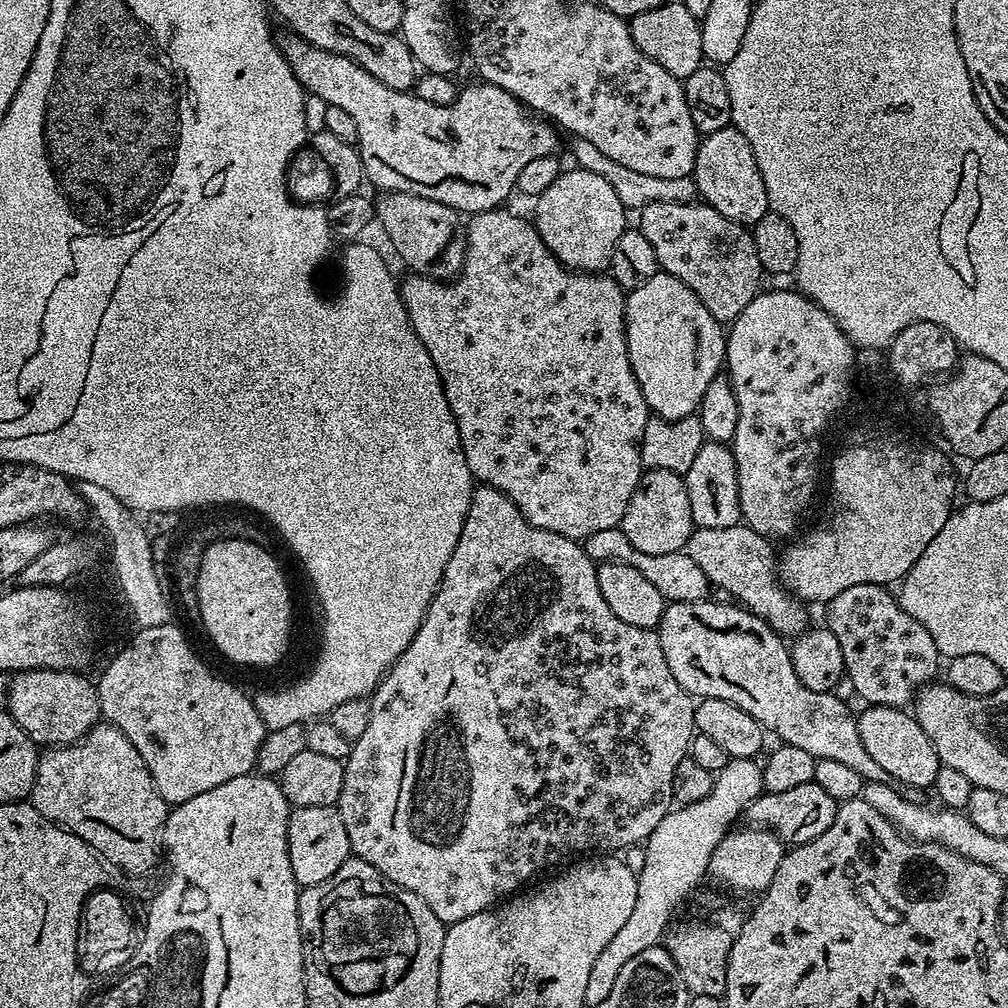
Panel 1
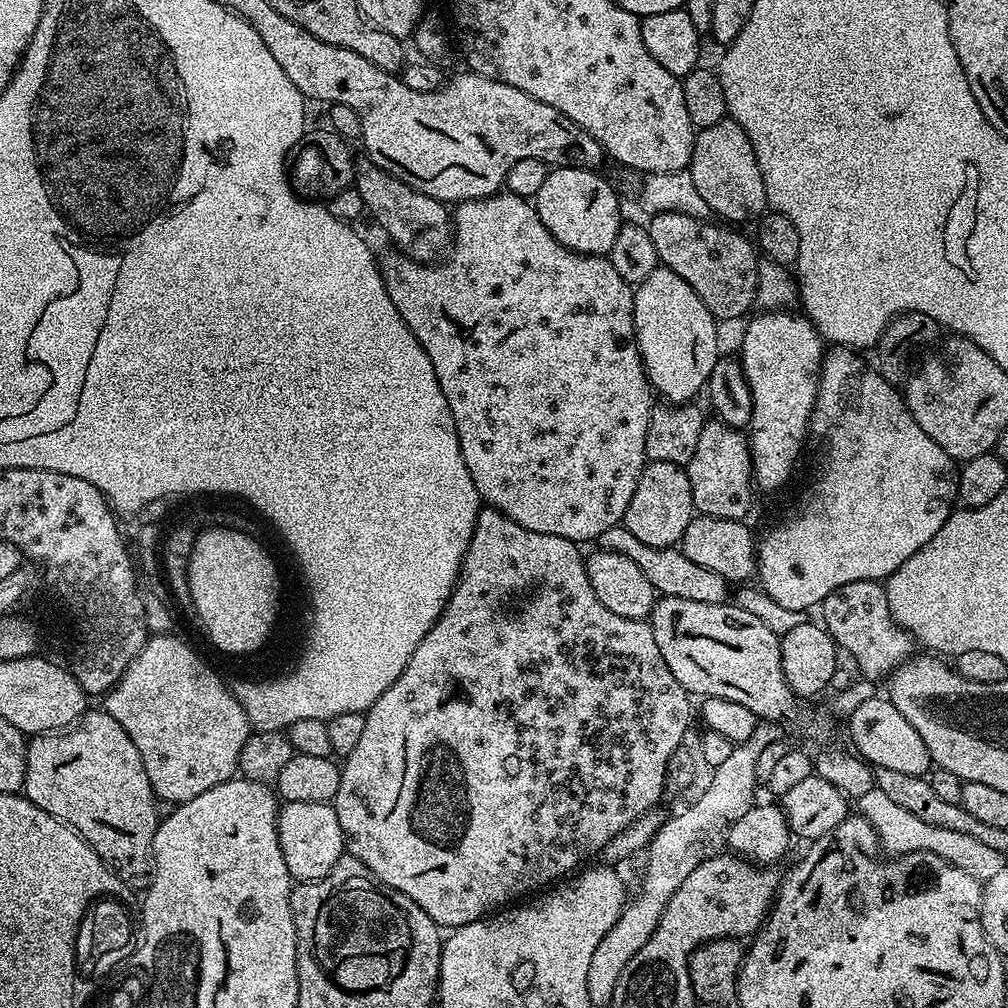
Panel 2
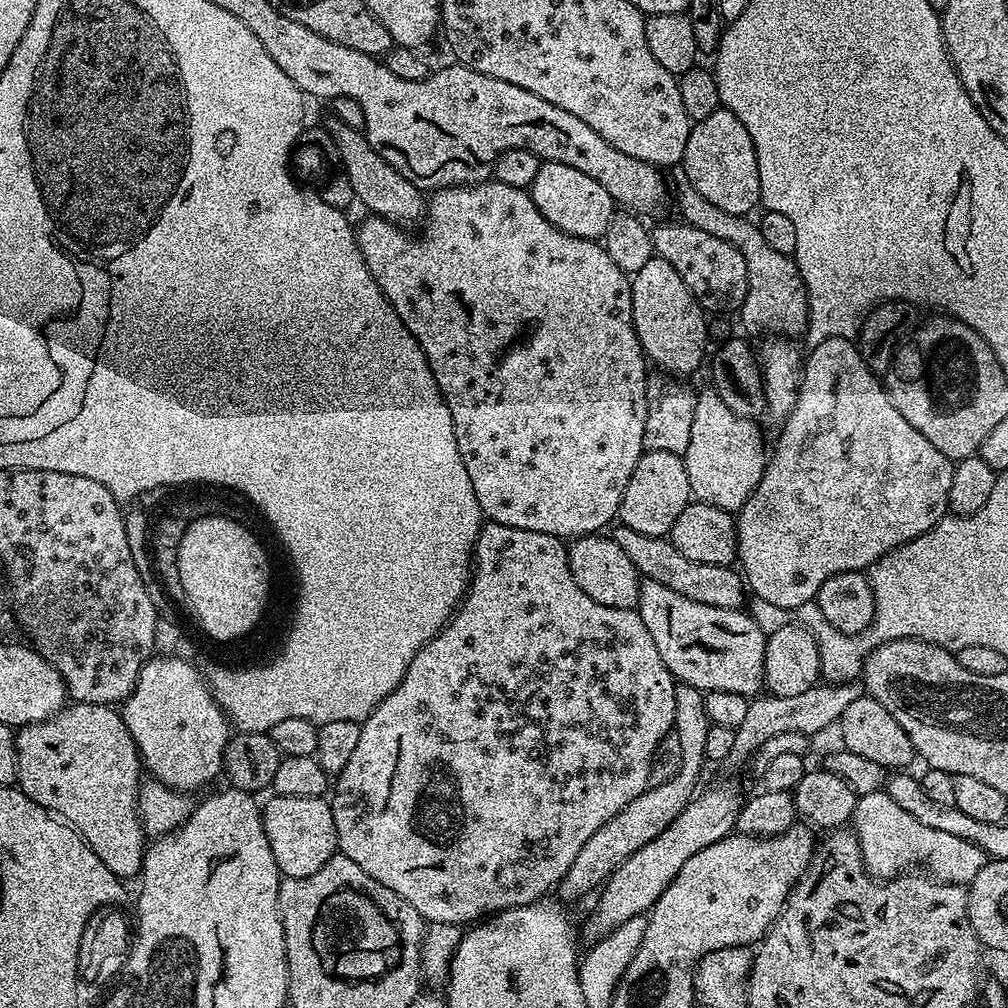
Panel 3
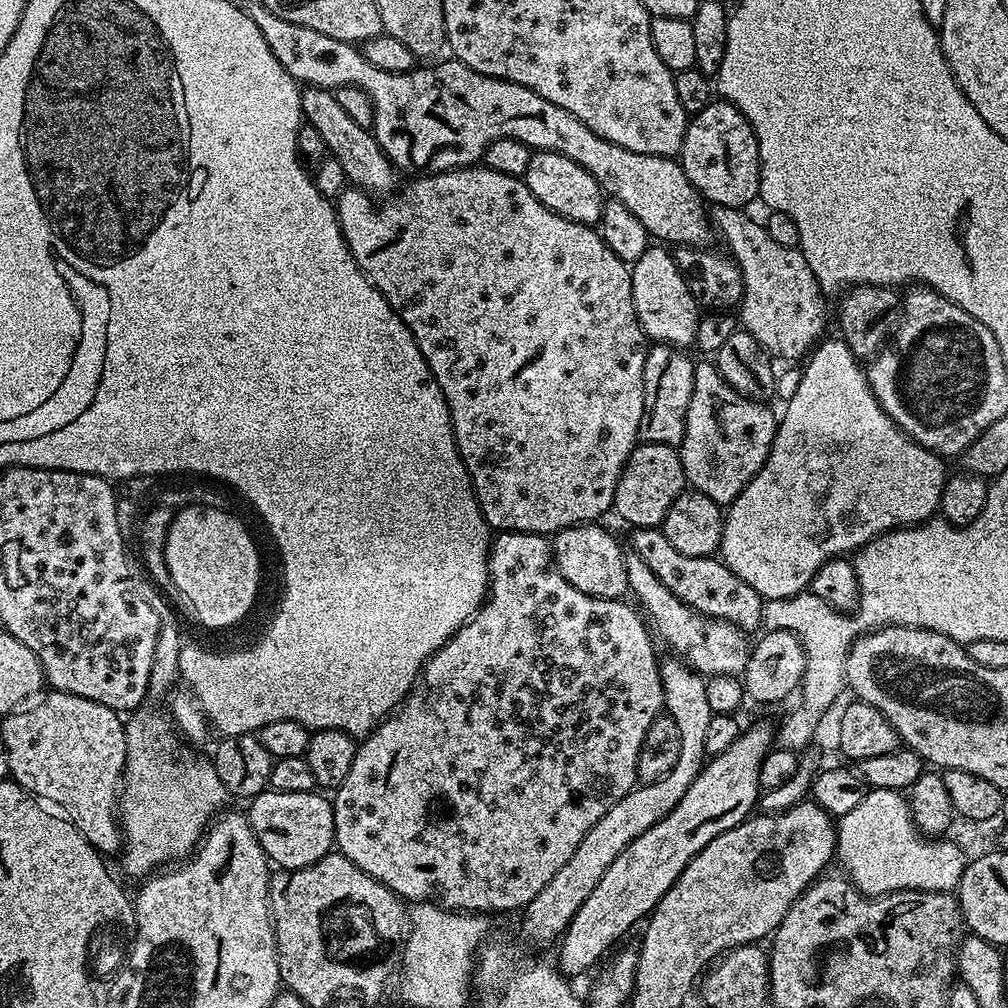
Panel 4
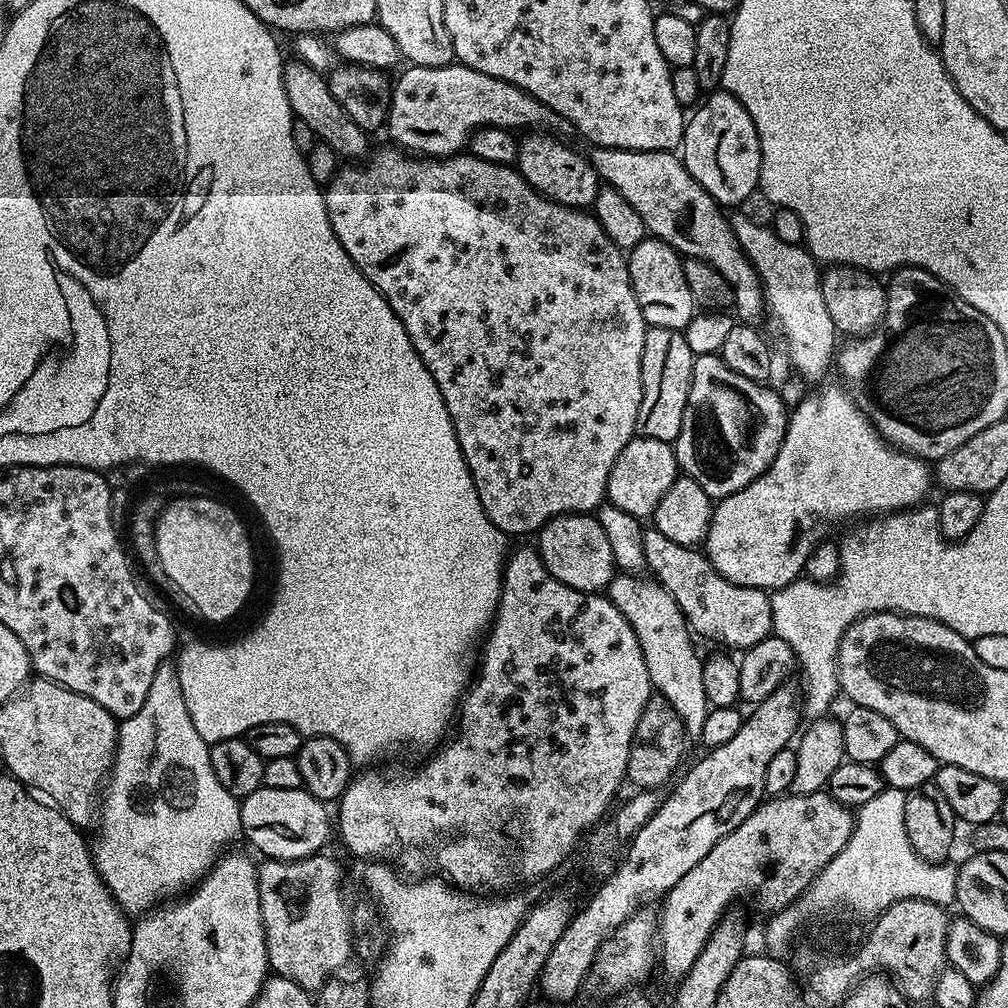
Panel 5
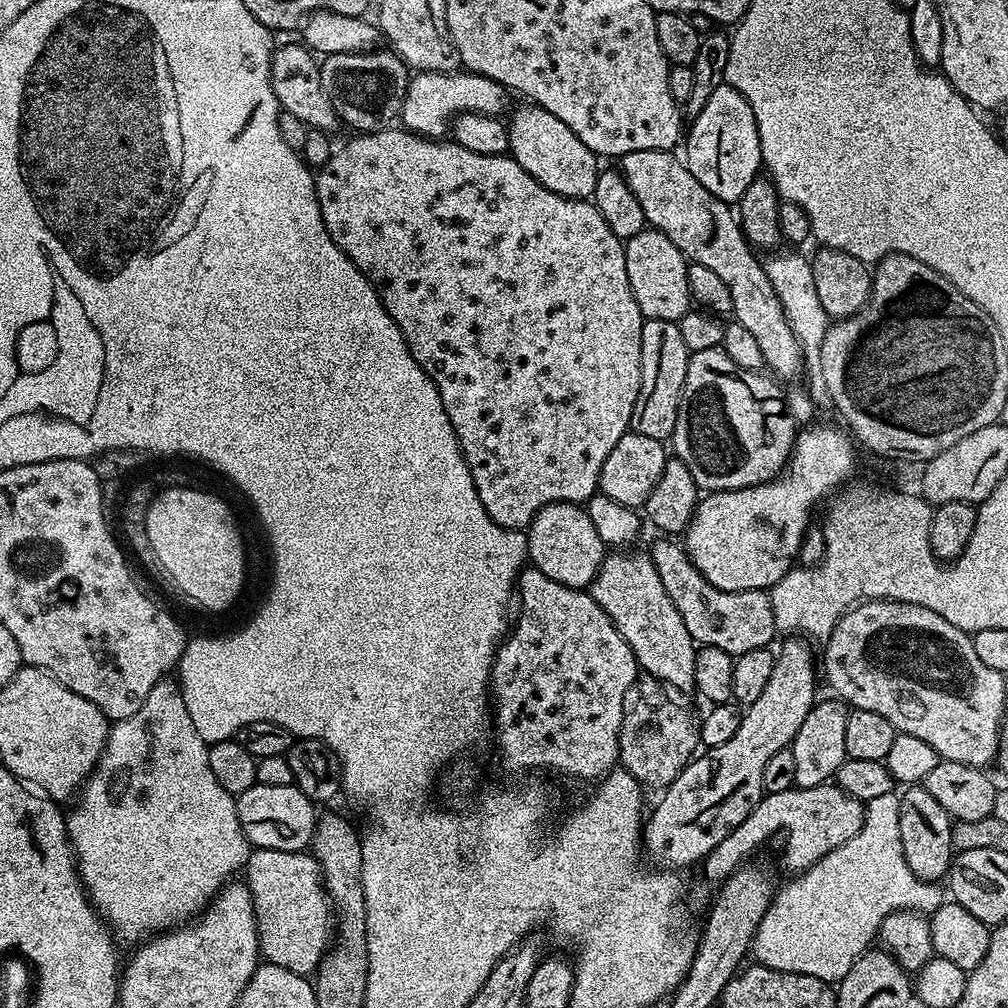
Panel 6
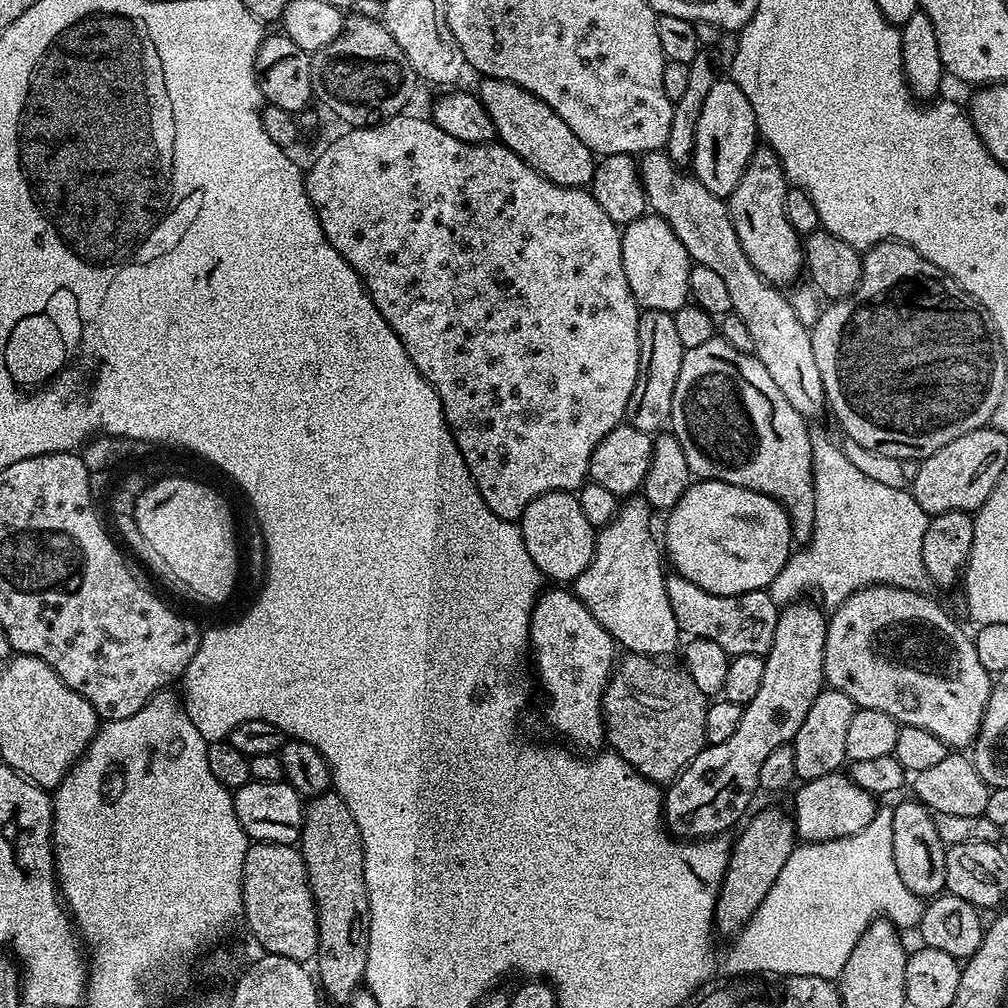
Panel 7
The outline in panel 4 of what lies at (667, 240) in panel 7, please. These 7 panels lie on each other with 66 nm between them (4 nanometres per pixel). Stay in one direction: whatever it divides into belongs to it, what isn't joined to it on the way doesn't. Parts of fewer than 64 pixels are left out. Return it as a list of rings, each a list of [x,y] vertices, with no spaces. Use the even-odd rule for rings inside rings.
[[[649,246],[642,258],[630,265],[630,271],[636,316],[644,328],[645,337],[652,342],[673,346],[695,345],[702,309],[686,286],[675,255],[667,247]]]

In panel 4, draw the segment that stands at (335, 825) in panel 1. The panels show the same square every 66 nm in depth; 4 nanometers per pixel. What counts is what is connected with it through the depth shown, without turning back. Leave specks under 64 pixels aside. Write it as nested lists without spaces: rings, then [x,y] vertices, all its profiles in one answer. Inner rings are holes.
[[[265,790],[253,797],[247,806],[248,824],[277,869],[305,868],[333,851],[336,831],[332,801],[327,795],[319,791],[290,794]]]

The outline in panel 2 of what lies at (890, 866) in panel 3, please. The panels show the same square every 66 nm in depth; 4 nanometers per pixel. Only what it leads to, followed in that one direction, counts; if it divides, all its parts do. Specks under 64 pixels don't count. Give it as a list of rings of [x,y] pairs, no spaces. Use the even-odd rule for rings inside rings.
[[[874,790],[870,794],[866,794],[858,801],[859,811],[863,816],[873,822],[881,822],[884,820],[884,828],[882,824],[882,840],[885,845],[888,844],[897,853],[906,852],[933,852],[938,854],[949,864],[955,864],[957,868],[963,868],[972,873],[973,876],[981,881],[986,881],[994,874],[998,874],[1006,866],[1006,858],[994,850],[991,846],[986,846],[986,842],[978,842],[978,838],[974,838],[970,834],[962,834],[954,830],[944,830],[938,826],[930,826],[926,822],[922,822],[922,818],[914,818],[914,814],[910,814],[910,810],[902,810],[902,806],[894,806],[894,802],[890,802],[890,798],[886,798],[886,794],[879,790]]]

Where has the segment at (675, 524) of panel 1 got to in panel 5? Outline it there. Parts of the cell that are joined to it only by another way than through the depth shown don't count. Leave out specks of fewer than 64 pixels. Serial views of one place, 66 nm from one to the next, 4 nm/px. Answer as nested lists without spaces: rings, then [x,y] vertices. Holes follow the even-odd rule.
[[[637,434],[630,442],[626,442],[626,446],[622,446],[622,454],[614,458],[608,479],[607,503],[618,506],[618,510],[626,510],[626,514],[631,516],[651,517],[658,502],[662,502],[662,494],[670,490],[677,475],[675,447],[666,442],[658,442],[658,438],[646,438]]]

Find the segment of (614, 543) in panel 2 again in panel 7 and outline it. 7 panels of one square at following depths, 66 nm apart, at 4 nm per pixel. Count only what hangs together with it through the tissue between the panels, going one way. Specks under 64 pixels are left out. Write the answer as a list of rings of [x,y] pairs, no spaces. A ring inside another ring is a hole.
[[[675,574],[665,579],[664,585],[670,598],[670,610],[674,610],[674,618],[685,637],[710,638],[710,642],[718,642],[718,646],[722,646],[729,657],[742,654],[767,656],[780,617],[778,605],[768,597],[767,591],[747,592],[741,596],[719,596]]]

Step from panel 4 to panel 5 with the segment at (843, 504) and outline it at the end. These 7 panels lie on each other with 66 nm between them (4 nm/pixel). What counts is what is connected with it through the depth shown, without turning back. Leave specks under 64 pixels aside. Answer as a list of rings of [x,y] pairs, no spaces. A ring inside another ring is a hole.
[[[839,383],[836,384],[822,385],[817,392],[810,393],[796,409],[794,407],[791,409],[786,426],[786,435],[782,438],[782,446],[778,450],[774,462],[770,462],[770,466],[757,480],[750,482],[742,490],[738,490],[729,496],[719,497],[715,501],[712,509],[712,521],[708,527],[702,551],[714,566],[714,570],[718,570],[718,574],[722,574],[722,578],[726,578],[738,586],[763,588],[765,590],[775,590],[787,584],[792,584],[795,580],[801,579],[808,556],[825,539],[825,537],[823,538],[824,532],[830,531],[835,524],[844,524],[847,520],[856,522],[861,518],[875,518],[889,512],[915,509],[917,507],[915,504],[927,494],[928,487],[933,487],[934,476],[929,465],[919,456],[911,456],[909,452],[901,452],[899,448],[894,448],[891,444],[885,442],[876,432],[876,427],[864,417],[864,411],[848,395],[848,389]]]

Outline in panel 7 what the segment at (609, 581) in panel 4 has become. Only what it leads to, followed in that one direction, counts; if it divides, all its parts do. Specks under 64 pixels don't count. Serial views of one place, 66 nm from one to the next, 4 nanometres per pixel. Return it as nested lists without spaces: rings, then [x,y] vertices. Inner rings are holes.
[[[547,492],[534,498],[524,507],[518,523],[526,550],[530,550],[530,558],[534,558],[541,577],[549,576],[552,582],[575,582],[578,574],[590,566],[596,553],[597,529],[586,522],[580,501],[573,493]]]

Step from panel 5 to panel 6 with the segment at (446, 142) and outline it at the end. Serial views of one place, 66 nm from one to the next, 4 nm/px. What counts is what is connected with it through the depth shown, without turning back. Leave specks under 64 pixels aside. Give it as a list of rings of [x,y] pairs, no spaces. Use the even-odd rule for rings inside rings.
[[[417,72],[408,81],[399,119],[409,132],[417,132],[418,135],[429,138],[440,138],[449,131],[454,117],[459,113],[481,112],[487,116],[507,113],[510,108],[508,96],[510,97],[509,89],[490,78],[479,76],[477,72]]]

